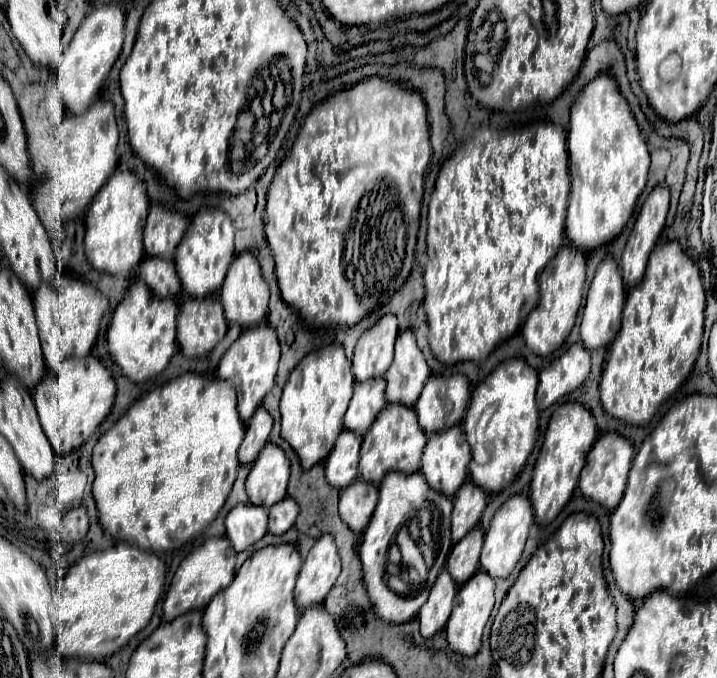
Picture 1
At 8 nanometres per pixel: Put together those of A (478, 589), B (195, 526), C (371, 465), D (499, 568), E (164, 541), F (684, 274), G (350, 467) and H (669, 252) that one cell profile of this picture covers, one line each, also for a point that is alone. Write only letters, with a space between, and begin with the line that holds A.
A
B E
C
D
F H
G

